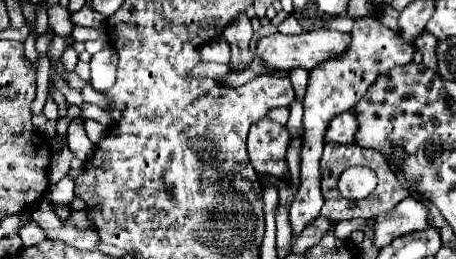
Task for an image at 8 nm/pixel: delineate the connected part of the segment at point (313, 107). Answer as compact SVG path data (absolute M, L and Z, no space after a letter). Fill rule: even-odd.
M381 24L353 26L349 36L351 36L349 50L345 50L341 58L329 58L329 62L321 62L317 70L309 72L307 94L303 100L305 114L303 114L303 134L301 134L301 174L299 174L301 184L289 208L289 222L291 222L293 234L299 234L311 220L315 220L323 206L323 194L319 186L321 184L321 154L323 154L325 130L329 122L337 114L351 110L353 104L367 92L367 88L375 82L379 74L389 72L397 64L409 64L413 60L415 46L405 46L405 42L397 38L397 32L389 30L387 26L381 26Z

